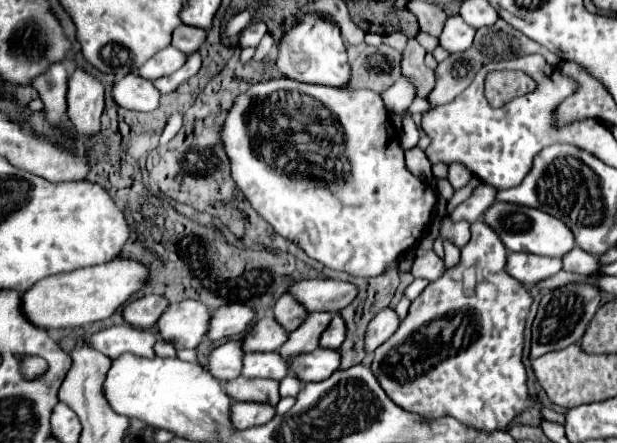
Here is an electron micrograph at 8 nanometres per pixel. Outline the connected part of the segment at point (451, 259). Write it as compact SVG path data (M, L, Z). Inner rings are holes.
M445 241L443 247L445 247L443 263L445 263L445 269L449 269L449 267L453 267L453 265L459 263L459 247L455 247L451 241Z

